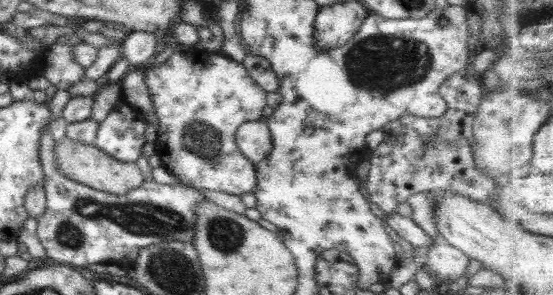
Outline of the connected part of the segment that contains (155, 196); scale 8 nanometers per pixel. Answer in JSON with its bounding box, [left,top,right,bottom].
[36,130,206,270]

